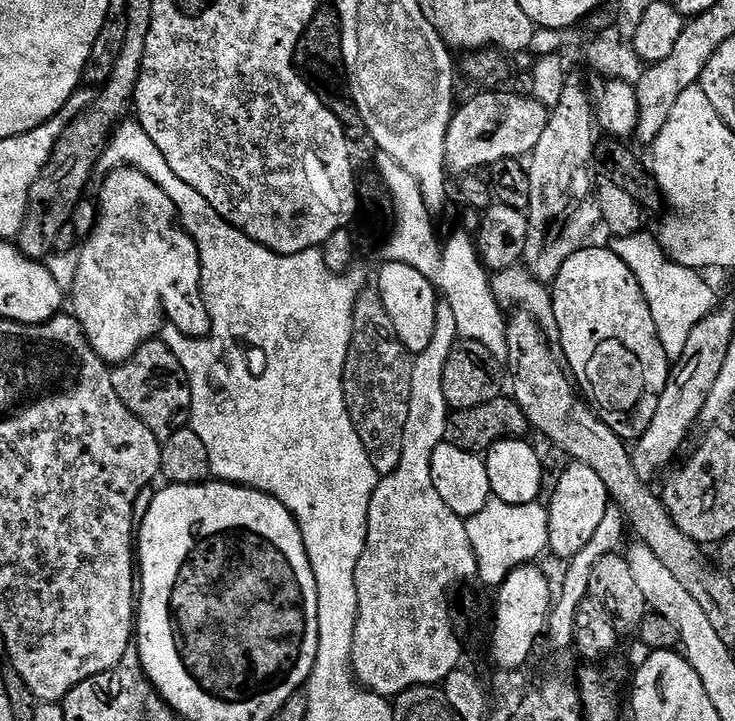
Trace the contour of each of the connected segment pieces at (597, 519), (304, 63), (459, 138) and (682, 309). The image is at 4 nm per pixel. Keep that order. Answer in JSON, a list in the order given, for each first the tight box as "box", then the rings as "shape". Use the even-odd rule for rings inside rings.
[{"box":[547,462,610,562],"shape":[[[572,462],[562,475],[562,480],[558,482],[557,494],[554,500],[547,507],[548,521],[550,522],[550,538],[548,546],[551,555],[561,556],[564,562],[570,562],[590,538],[594,538],[594,533],[602,523],[602,517],[610,506],[610,497],[606,490],[602,478],[590,470],[590,466]]]},{"box":[296,6,357,126],"shape":[[[332,6],[317,8],[314,18],[306,26],[302,38],[296,44],[296,63],[302,66],[308,84],[322,98],[326,107],[339,114],[341,124],[351,126],[357,123],[356,103],[352,100],[348,87],[348,77],[344,71],[342,42],[344,31],[340,25],[340,14]]]},{"box":[445,90,549,174],"shape":[[[480,90],[477,96],[472,96],[464,105],[457,107],[452,113],[452,121],[446,130],[445,169],[449,173],[468,174],[473,170],[484,170],[503,160],[520,160],[527,157],[538,146],[538,138],[542,138],[542,130],[546,130],[549,109],[536,99],[519,97],[511,90]]]},{"box":[610,230,718,364],"shape":[[[645,230],[629,236],[615,237],[610,247],[614,254],[618,254],[618,258],[626,262],[626,266],[630,266],[634,278],[638,278],[642,294],[646,294],[654,326],[658,330],[662,350],[666,350],[668,361],[673,364],[682,358],[687,339],[694,326],[715,309],[718,294],[707,286],[697,269],[674,263],[666,256],[659,239],[653,233],[651,236],[650,232]]]}]

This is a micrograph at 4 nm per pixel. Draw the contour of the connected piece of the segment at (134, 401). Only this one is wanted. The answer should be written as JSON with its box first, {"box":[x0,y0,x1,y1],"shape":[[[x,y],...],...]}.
{"box":[112,339,192,441],"shape":[[[163,339],[147,340],[126,363],[115,365],[112,368],[112,381],[118,398],[122,398],[124,405],[148,427],[150,434],[154,434],[157,440],[166,441],[170,434],[189,427],[192,419],[192,391],[188,375],[186,370],[182,370],[182,362],[174,358],[174,350],[170,350]]]}

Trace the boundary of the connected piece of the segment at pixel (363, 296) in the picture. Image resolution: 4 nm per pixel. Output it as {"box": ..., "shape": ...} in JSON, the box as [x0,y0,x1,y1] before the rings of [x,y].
{"box":[344,291,414,478],"shape":[[[361,291],[356,298],[352,341],[344,367],[344,397],[354,430],[358,430],[358,438],[362,438],[362,446],[366,446],[366,454],[370,454],[374,470],[383,478],[394,474],[394,470],[398,470],[398,462],[402,462],[402,434],[406,434],[406,422],[410,418],[410,378],[414,356],[396,336],[394,322],[390,322],[390,314],[386,314],[379,291],[371,291]]]}

